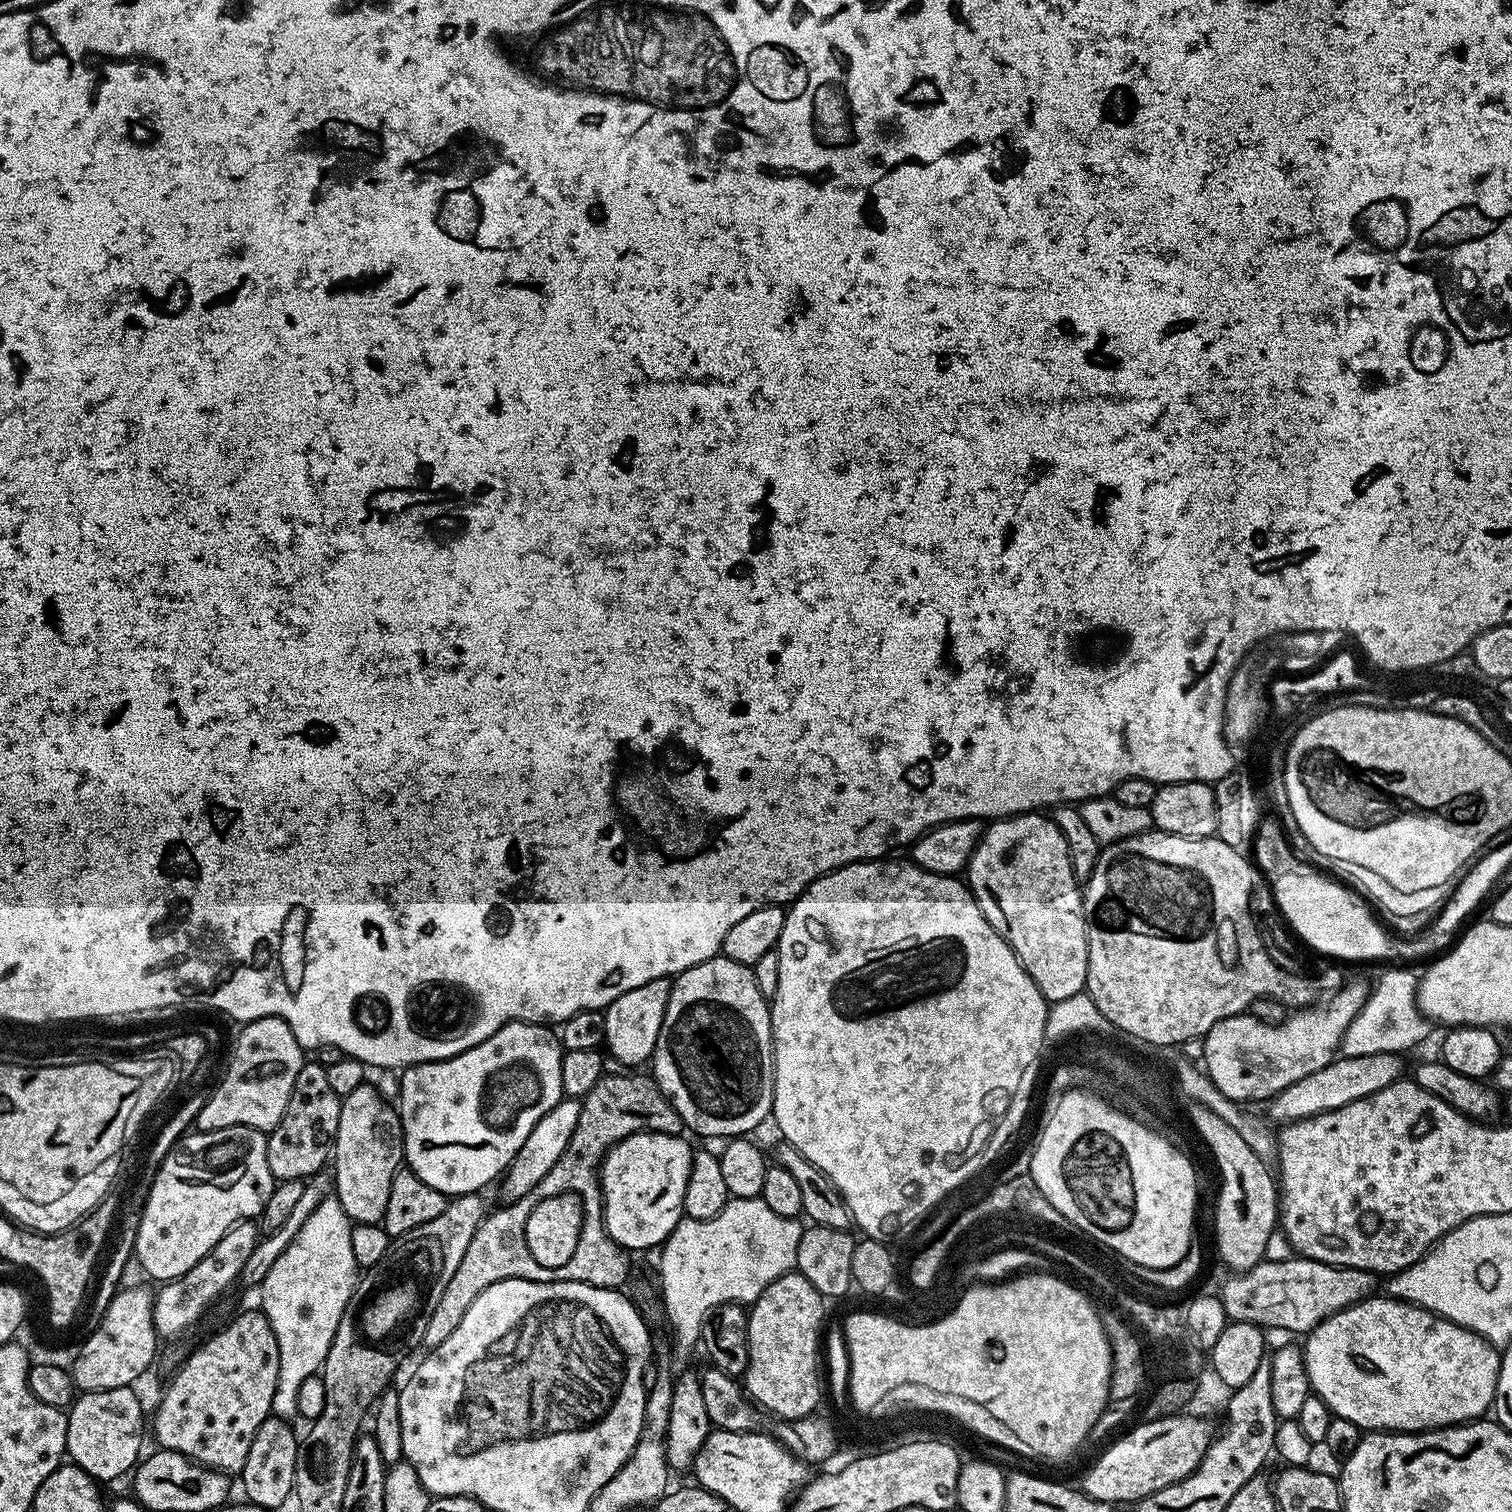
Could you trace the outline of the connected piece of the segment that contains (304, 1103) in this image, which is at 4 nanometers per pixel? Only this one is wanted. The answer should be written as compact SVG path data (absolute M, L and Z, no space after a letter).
M305 1062L294 1078L294 1090L290 1090L290 1102L282 1122L267 1133L268 1149L266 1158L270 1162L273 1181L303 1180L317 1175L324 1163L329 1163L334 1152L340 1117L342 1097L334 1094L326 1079L326 1067L319 1062Z

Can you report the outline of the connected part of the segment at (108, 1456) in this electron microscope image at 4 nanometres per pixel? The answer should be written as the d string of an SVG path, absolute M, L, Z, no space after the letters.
M135 1387L80 1392L66 1415L66 1456L97 1482L127 1477L141 1459L140 1447L146 1436L146 1412L136 1397Z

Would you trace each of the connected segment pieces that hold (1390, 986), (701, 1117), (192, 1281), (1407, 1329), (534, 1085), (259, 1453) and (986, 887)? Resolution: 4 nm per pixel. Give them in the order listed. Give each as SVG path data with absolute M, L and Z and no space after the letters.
M1392 966L1389 972L1384 972L1368 988L1368 996L1364 999L1362 1010L1350 1022L1346 1034L1340 1039L1339 1051L1346 1056L1361 1056L1362 1054L1386 1054L1387 1052L1398 1052L1408 1054L1411 1048L1416 1048L1428 1036L1430 1021L1428 1017L1420 1012L1416 1001L1416 985L1418 983L1417 973L1407 972L1407 967Z
M717 954L675 977L650 1067L656 1084L674 1110L678 1110L689 1133L740 1138L752 1134L764 1119L767 1121L772 1111L772 1087L776 1081L772 1013L769 997L758 990L755 971L749 965Z
M241 1222L235 1224L223 1238L205 1254L195 1266L176 1280L159 1285L154 1296L157 1337L180 1336L187 1328L192 1328L204 1316L204 1311L233 1284L239 1281L244 1257L249 1256L258 1239L255 1223Z
M1369 1298L1359 1300L1355 1306L1344 1308L1338 1314L1326 1318L1323 1324L1316 1327L1314 1332L1307 1333L1305 1344L1302 1344L1304 1353L1304 1365L1308 1375L1309 1389L1315 1395L1326 1402L1326 1406L1332 1411L1333 1416L1341 1416L1350 1422L1354 1422L1362 1430L1387 1430L1390 1432L1426 1432L1429 1428L1451 1428L1453 1424L1467 1424L1473 1420L1479 1420L1484 1412L1494 1404L1494 1382L1500 1373L1500 1356L1494 1354L1493 1349L1486 1346L1485 1341L1479 1339L1475 1332L1461 1330L1457 1324L1449 1324L1444 1317L1429 1314L1424 1308L1417 1308L1407 1300L1395 1298L1383 1298L1376 1300Z
M509 1022L502 1025L493 1036L486 1038L481 1044L468 1048L462 1054L452 1056L448 1060L431 1060L428 1064L414 1064L403 1069L401 1076L404 1077L400 1080L398 1111L400 1125L404 1131L404 1158L407 1167L411 1168L414 1174L418 1174L418 1178L422 1178L422 1182L426 1182L426 1186L434 1186L434 1190L444 1193L449 1198L487 1189L489 1187L487 1184L492 1179L495 1181L507 1169L514 1154L518 1154L518 1150L522 1150L522 1142L526 1142L526 1138L530 1138L530 1130L534 1130L534 1126L538 1126L538 1118L542 1118L542 1114L554 1110L554 1106L558 1106L558 1102L565 1099L562 1090L562 1045L554 1035L553 1029L552 1032L550 1029L551 1027L543 1024Z
M269 1415L267 1420L258 1426L258 1434L250 1442L250 1454L246 1454L246 1466L242 1473L244 1492L247 1503L257 1504L261 1510L280 1508L294 1492L296 1477L296 1459L302 1451L301 1445L296 1445L296 1432L287 1419Z
M1034 811L1025 812L1019 816L993 819L985 827L983 834L980 836L978 846L974 850L974 854L968 860L966 883L972 892L973 898L978 902L982 914L986 914L986 922L990 922L990 926L994 926L996 933L1012 947L1014 954L1020 960L1020 965L1030 974L1030 978L1034 978L1034 982L1045 1000L1049 1002L1065 1000L1074 994L1085 991L1088 943L1086 942L1086 922L1084 921L1084 897L1081 885L1077 884L1074 878L1074 870L1070 870L1070 854L1066 846L1066 838L1062 834L1062 830L1058 830L1058 826L1051 818L1047 815L1044 816L1039 811Z

